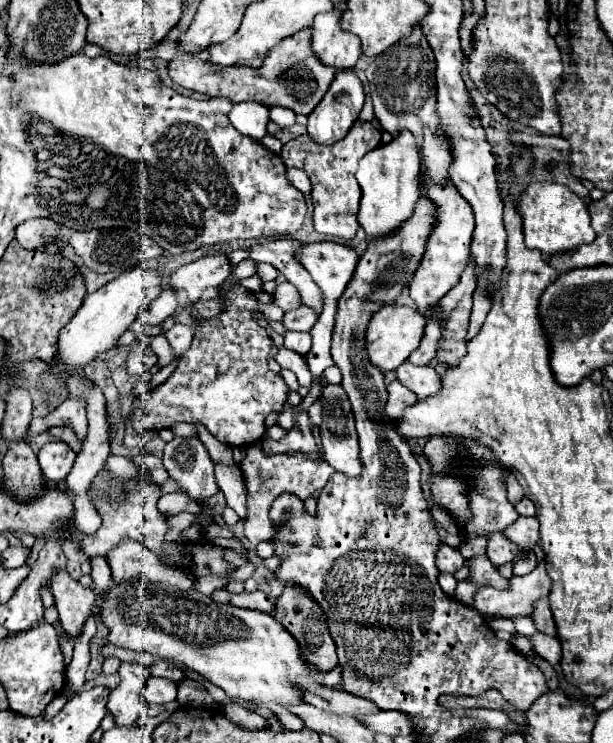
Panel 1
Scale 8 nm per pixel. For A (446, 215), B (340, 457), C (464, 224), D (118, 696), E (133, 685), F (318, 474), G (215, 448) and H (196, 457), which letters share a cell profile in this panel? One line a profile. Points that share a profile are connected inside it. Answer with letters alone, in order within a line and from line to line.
A C
B
D E
F
G
H

